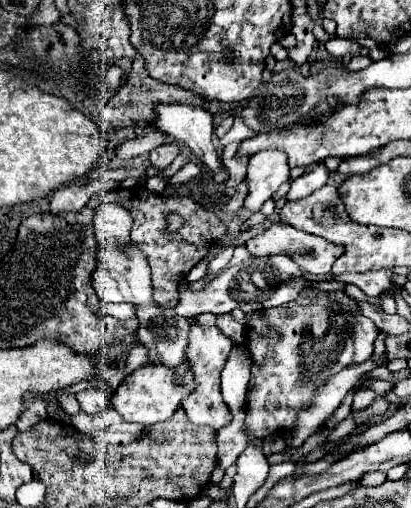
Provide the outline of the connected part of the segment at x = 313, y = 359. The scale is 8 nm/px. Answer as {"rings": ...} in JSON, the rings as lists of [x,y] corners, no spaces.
{"rings":[[[305,288],[297,300],[269,310],[253,312],[247,328],[247,346],[253,358],[251,382],[245,400],[245,424],[255,434],[255,438],[269,438],[277,432],[287,432],[297,426],[297,418],[303,410],[307,410],[307,402],[315,396],[317,388],[321,388],[329,376],[341,372],[345,366],[357,366],[371,358],[373,342],[379,330],[373,320],[365,318],[359,312],[355,300],[351,300],[343,292],[319,292],[313,288]]]}

